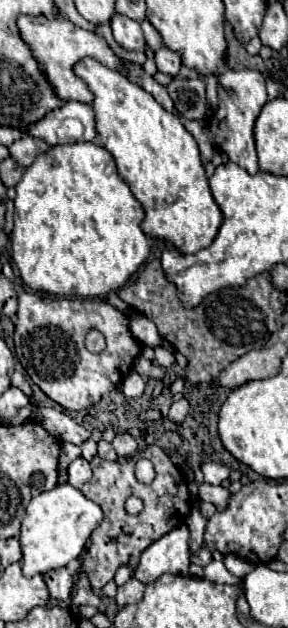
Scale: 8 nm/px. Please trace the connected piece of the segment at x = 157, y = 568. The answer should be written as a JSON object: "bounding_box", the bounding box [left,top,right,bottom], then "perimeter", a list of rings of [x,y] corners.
{"bounding_box":[134,525,190,583],"perimeter":[[[180,525],[178,529],[166,533],[166,537],[154,541],[154,545],[150,545],[142,553],[134,569],[134,579],[142,583],[152,583],[164,573],[188,575],[188,565],[190,565],[188,539],[190,539],[188,527]]]}

